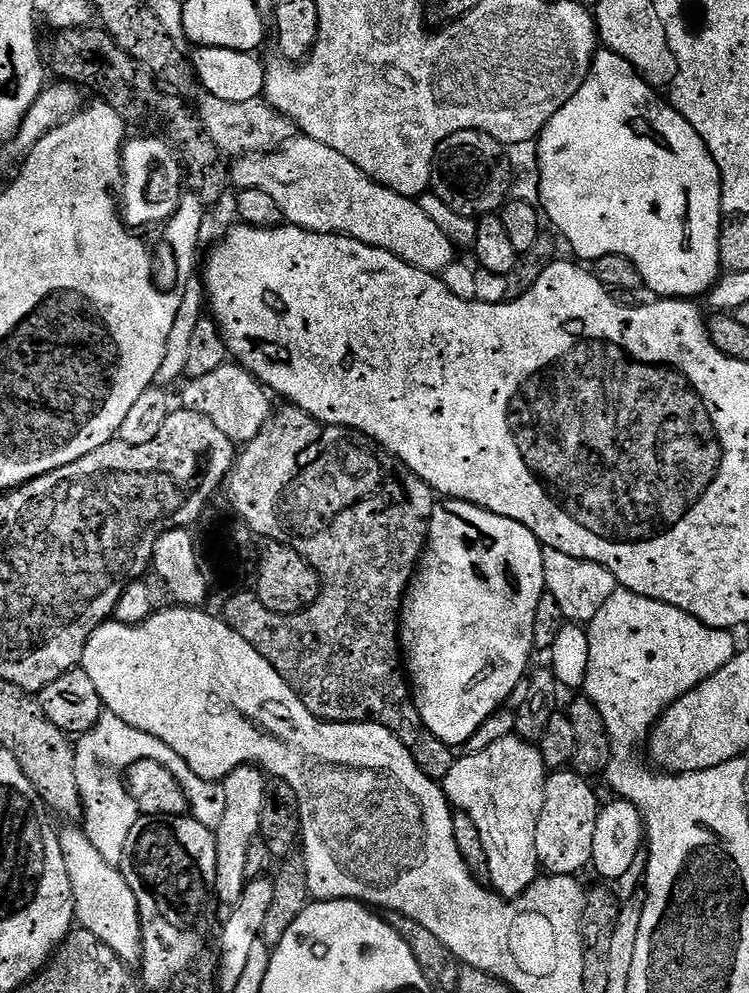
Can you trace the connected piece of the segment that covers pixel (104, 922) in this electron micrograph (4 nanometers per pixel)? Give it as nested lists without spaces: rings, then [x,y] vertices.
[[[68,826],[72,828],[59,829],[60,845],[62,854],[66,858],[66,874],[70,874],[70,886],[74,894],[74,906],[76,907],[75,923],[81,928],[90,930],[94,938],[102,938],[114,954],[123,964],[136,966],[140,964],[140,955],[142,954],[142,930],[140,929],[140,911],[138,910],[138,898],[134,898],[134,890],[130,890],[130,882],[126,882],[124,873],[120,871],[117,865],[106,862],[102,854],[94,847],[94,842],[84,833],[83,827]]]

